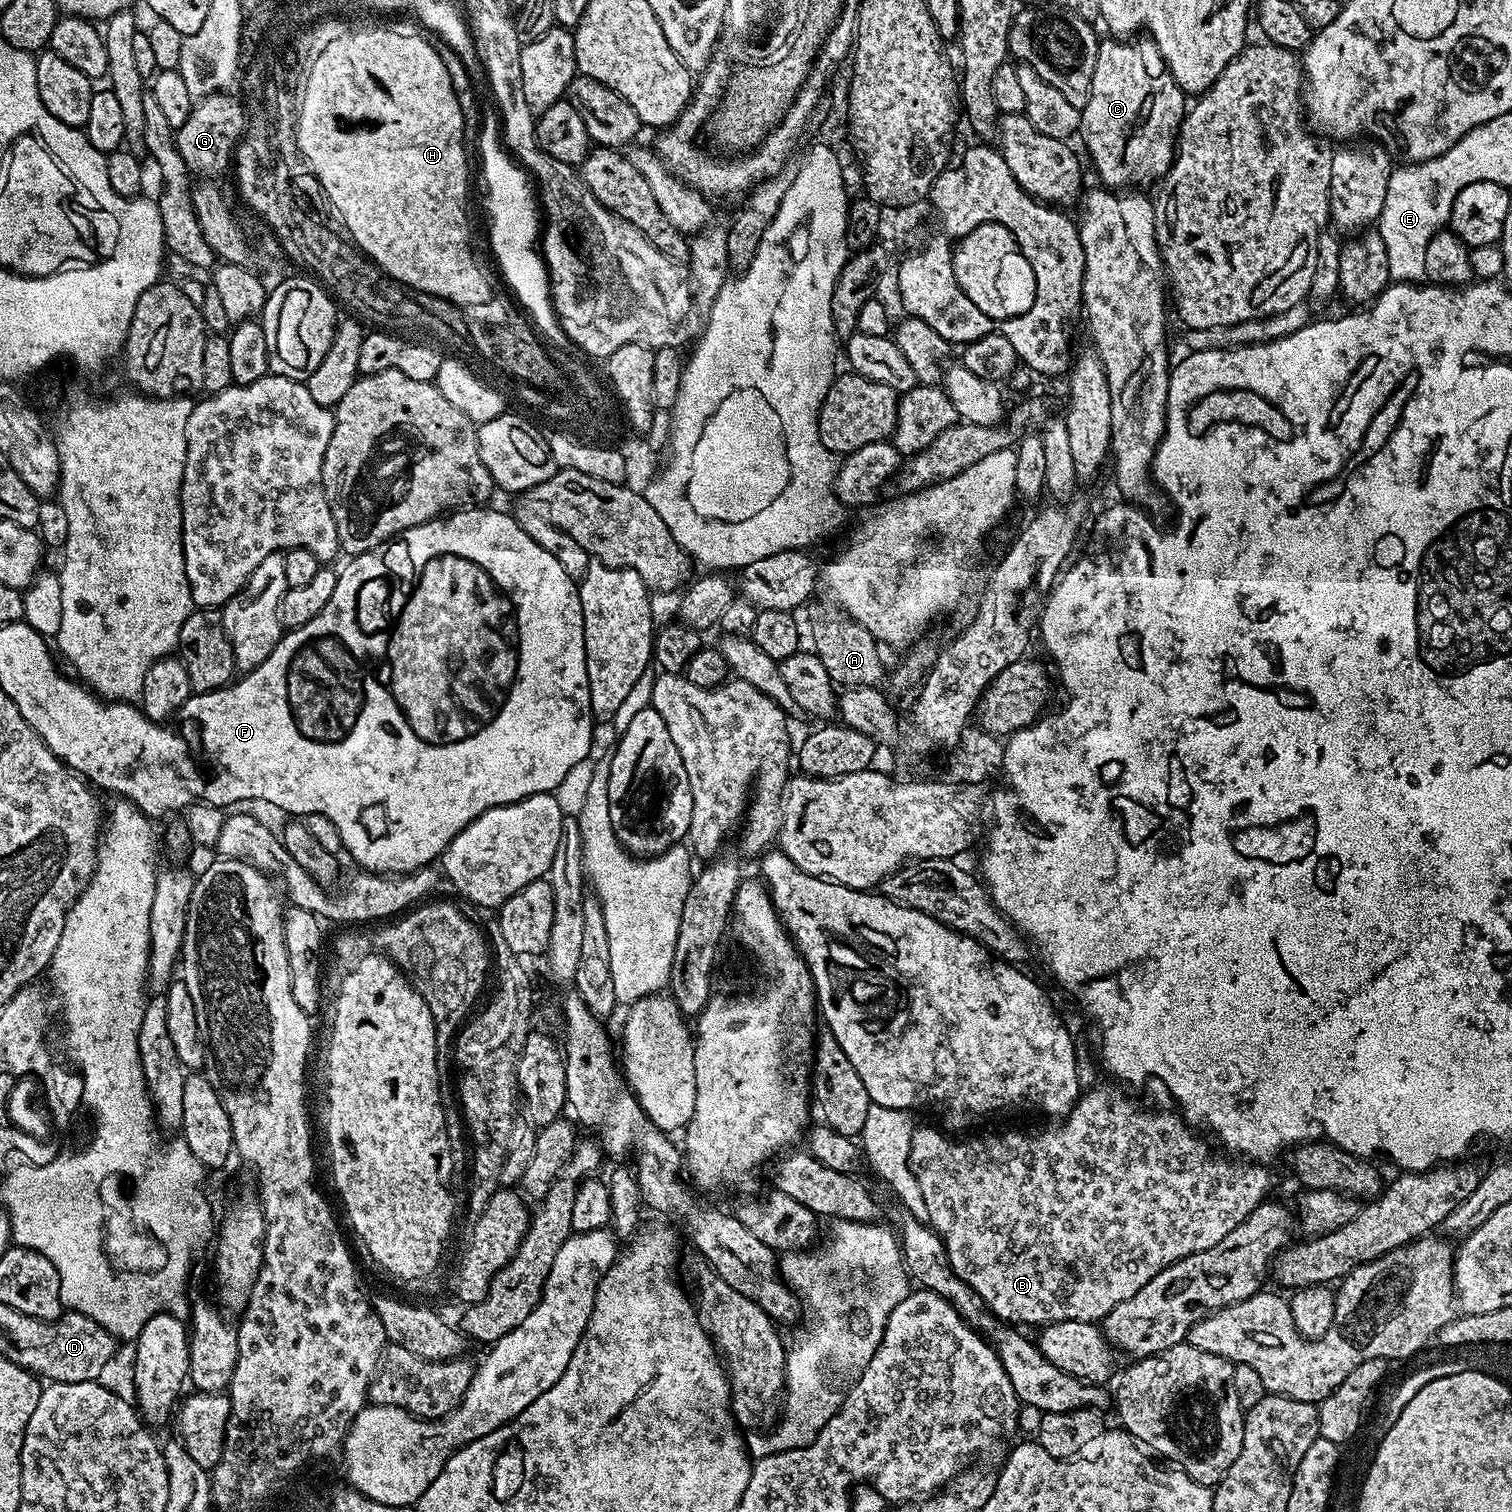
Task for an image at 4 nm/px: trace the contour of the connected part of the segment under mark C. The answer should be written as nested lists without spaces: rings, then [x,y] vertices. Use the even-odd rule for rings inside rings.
[[[1108,38],[1101,43],[1098,58],[1094,66],[1094,82],[1090,98],[1080,114],[1080,132],[1084,144],[1088,147],[1088,156],[1096,167],[1095,175],[1099,183],[1106,186],[1106,174],[1122,174],[1122,164],[1126,148],[1134,136],[1134,130],[1144,126],[1144,104],[1154,96],[1156,106],[1168,102],[1172,110],[1172,86],[1175,78],[1168,69],[1168,63],[1162,58],[1158,46],[1152,39],[1133,39],[1125,42],[1120,38]]]

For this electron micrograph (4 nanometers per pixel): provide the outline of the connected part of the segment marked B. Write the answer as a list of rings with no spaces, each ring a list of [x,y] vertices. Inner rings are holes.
[[[1100,1084],[1097,1088],[1092,1088],[1083,1093],[1080,1099],[1076,1101],[1075,1106],[1070,1110],[1068,1116],[1063,1117],[1059,1121],[1057,1128],[1044,1128],[1041,1132],[1004,1132],[1001,1136],[976,1136],[973,1140],[960,1140],[955,1144],[948,1135],[945,1134],[939,1127],[936,1128],[920,1128],[917,1127],[912,1133],[912,1141],[910,1142],[909,1166],[912,1168],[913,1174],[918,1180],[919,1189],[926,1202],[926,1210],[929,1211],[927,1223],[936,1229],[936,1233],[944,1240],[944,1250],[948,1258],[948,1264],[952,1267],[952,1273],[962,1282],[966,1282],[971,1288],[983,1298],[984,1303],[988,1305],[988,1309],[1002,1321],[1005,1321],[1013,1326],[1025,1326],[1024,1324],[1036,1324],[1035,1326],[1043,1326],[1051,1324],[1054,1320],[1077,1320],[1078,1322],[1100,1322],[1103,1321],[1106,1314],[1110,1314],[1110,1310],[1114,1310],[1114,1306],[1118,1306],[1118,1302],[1122,1302],[1126,1298],[1134,1298],[1134,1294],[1138,1294],[1138,1290],[1142,1290],[1142,1286],[1146,1286],[1146,1282],[1150,1282],[1150,1278],[1154,1278],[1154,1274],[1158,1274],[1162,1270],[1166,1270],[1166,1266],[1170,1266],[1174,1262],[1178,1262],[1182,1258],[1186,1258],[1190,1254],[1198,1254],[1202,1250],[1210,1250],[1210,1246],[1218,1246],[1218,1242],[1222,1242],[1222,1238],[1226,1238],[1226,1234],[1230,1234],[1230,1230],[1234,1230],[1234,1226],[1238,1226],[1246,1217],[1251,1214],[1258,1205],[1265,1203],[1269,1199],[1268,1187],[1271,1186],[1272,1180],[1268,1177],[1268,1172],[1263,1163],[1260,1162],[1237,1162],[1235,1159],[1224,1156],[1211,1156],[1208,1153],[1208,1144],[1204,1140],[1199,1140],[1197,1133],[1193,1131],[1187,1120],[1179,1111],[1176,1112],[1147,1112],[1144,1108],[1132,1108],[1132,1100],[1128,1096],[1123,1096],[1116,1088],[1111,1088],[1108,1084]]]

